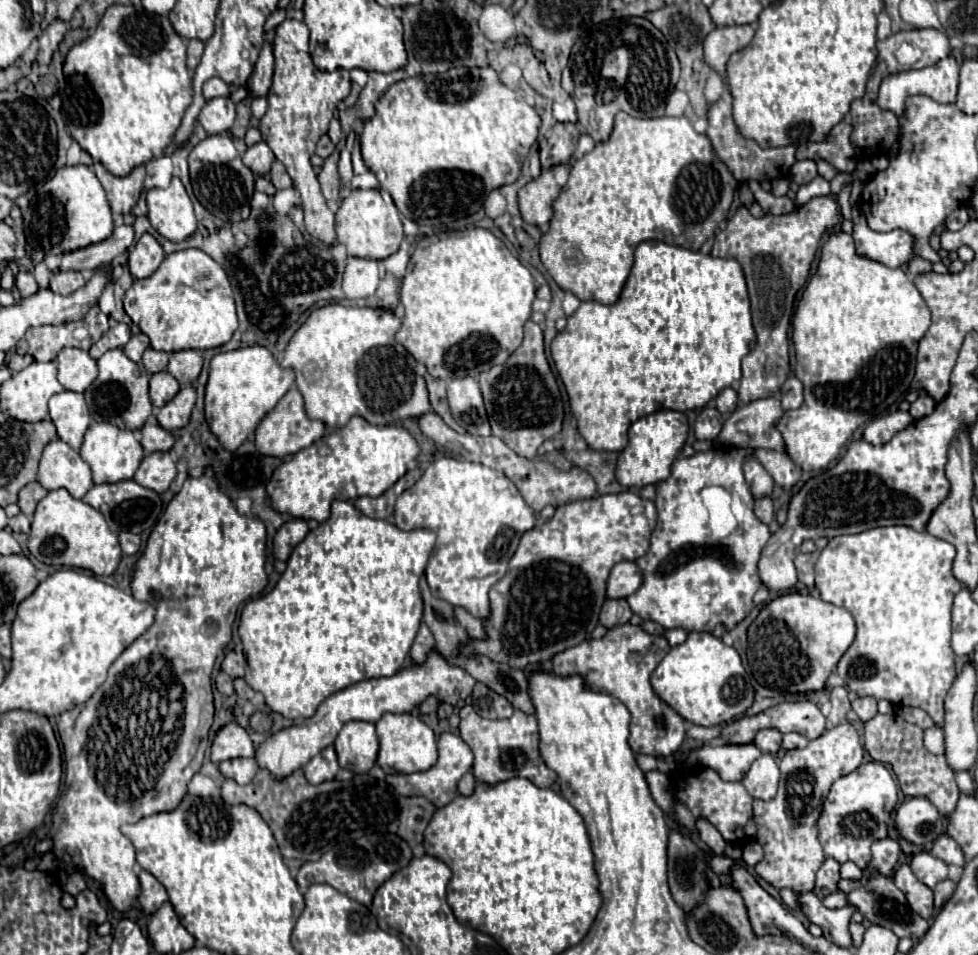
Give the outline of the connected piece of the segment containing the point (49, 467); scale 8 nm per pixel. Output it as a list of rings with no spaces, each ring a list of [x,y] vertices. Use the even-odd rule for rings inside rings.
[[[61,439],[45,445],[37,481],[49,491],[65,487],[75,499],[83,499],[83,495],[93,487],[89,465],[81,459],[79,451],[71,449]]]

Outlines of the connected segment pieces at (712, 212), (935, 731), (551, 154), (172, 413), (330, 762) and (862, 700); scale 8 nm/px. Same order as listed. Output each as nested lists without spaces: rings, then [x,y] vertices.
[[[621,111],[615,115],[611,137],[573,163],[569,181],[553,203],[549,229],[539,241],[541,261],[563,291],[577,295],[581,301],[611,305],[621,295],[633,267],[635,247],[641,241],[657,239],[699,249],[715,227],[727,219],[735,185],[735,177],[715,157],[711,141],[699,135],[687,117],[637,119]]]
[[[937,725],[925,729],[925,747],[935,755],[943,755],[943,731]]]
[[[555,123],[547,137],[547,147],[541,151],[541,167],[549,169],[559,163],[567,163],[575,151],[579,129],[575,123]]]
[[[191,385],[181,387],[181,391],[165,407],[159,409],[157,413],[159,425],[167,431],[185,427],[189,423],[193,405],[195,405],[195,389]]]
[[[325,747],[319,755],[315,755],[305,767],[305,777],[311,785],[319,785],[323,781],[331,781],[335,779],[339,765],[337,765],[337,755],[333,747]]]
[[[859,697],[851,705],[861,721],[867,721],[869,717],[877,715],[877,699],[873,699],[873,697]]]

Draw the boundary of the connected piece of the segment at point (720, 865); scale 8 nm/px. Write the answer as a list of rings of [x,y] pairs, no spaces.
[[[715,855],[715,857],[711,859],[711,869],[713,869],[715,873],[729,873],[733,865],[735,865],[735,861],[731,861],[731,859],[727,859],[727,857]]]

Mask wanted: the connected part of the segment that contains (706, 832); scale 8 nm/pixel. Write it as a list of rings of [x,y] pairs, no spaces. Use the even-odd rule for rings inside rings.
[[[697,819],[697,821],[695,821],[695,827],[697,827],[697,831],[699,831],[699,837],[711,847],[713,853],[725,851],[725,841],[723,841],[721,833],[719,833],[707,819]]]

